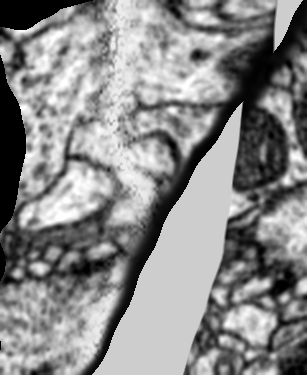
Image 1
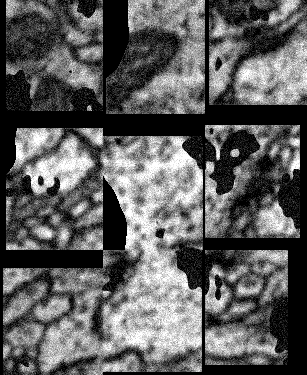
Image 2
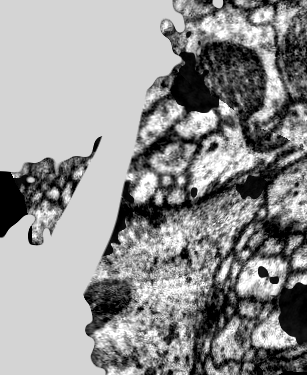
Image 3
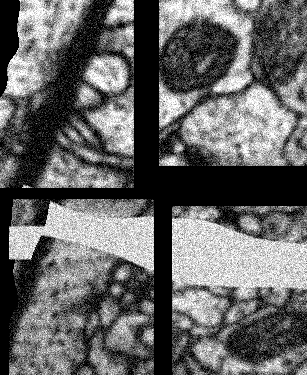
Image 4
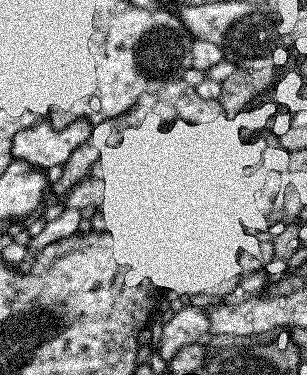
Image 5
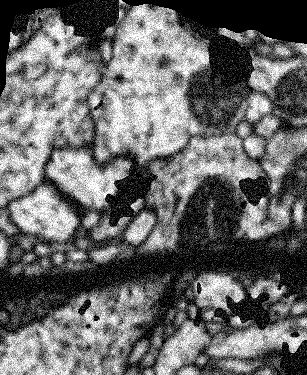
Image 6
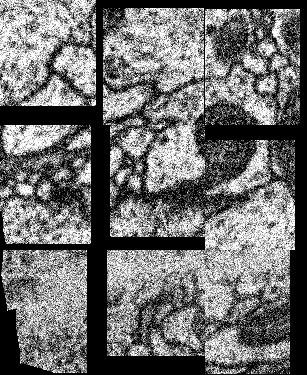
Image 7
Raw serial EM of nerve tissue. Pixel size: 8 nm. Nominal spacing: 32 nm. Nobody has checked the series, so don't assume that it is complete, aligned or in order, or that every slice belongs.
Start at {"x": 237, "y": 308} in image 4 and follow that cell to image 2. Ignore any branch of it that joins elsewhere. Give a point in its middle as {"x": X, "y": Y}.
{"x": 238, "y": 308}

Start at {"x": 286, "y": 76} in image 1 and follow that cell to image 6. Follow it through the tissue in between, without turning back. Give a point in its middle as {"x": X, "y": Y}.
{"x": 256, "y": 147}

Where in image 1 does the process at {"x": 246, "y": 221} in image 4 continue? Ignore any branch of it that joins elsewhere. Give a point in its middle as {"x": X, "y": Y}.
{"x": 306, "y": 285}

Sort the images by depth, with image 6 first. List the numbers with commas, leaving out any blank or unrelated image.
6, 5, 2, 3, 7, 1, 4

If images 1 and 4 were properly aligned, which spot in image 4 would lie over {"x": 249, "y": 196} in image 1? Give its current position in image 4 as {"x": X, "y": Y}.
{"x": 180, "y": 102}

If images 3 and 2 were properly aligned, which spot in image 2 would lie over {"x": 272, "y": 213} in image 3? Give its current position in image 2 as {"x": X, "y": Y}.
{"x": 239, "y": 97}

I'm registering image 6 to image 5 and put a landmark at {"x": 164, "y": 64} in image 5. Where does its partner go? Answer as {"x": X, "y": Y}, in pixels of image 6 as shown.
{"x": 221, "y": 108}

